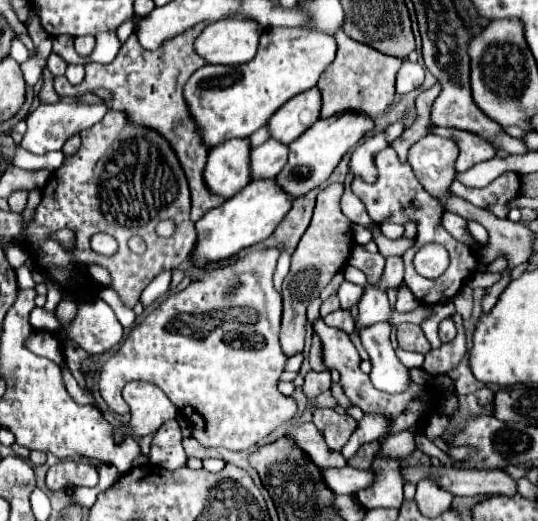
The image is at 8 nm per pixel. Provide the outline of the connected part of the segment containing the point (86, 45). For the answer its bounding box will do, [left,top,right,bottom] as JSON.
[74,35,96,55]

